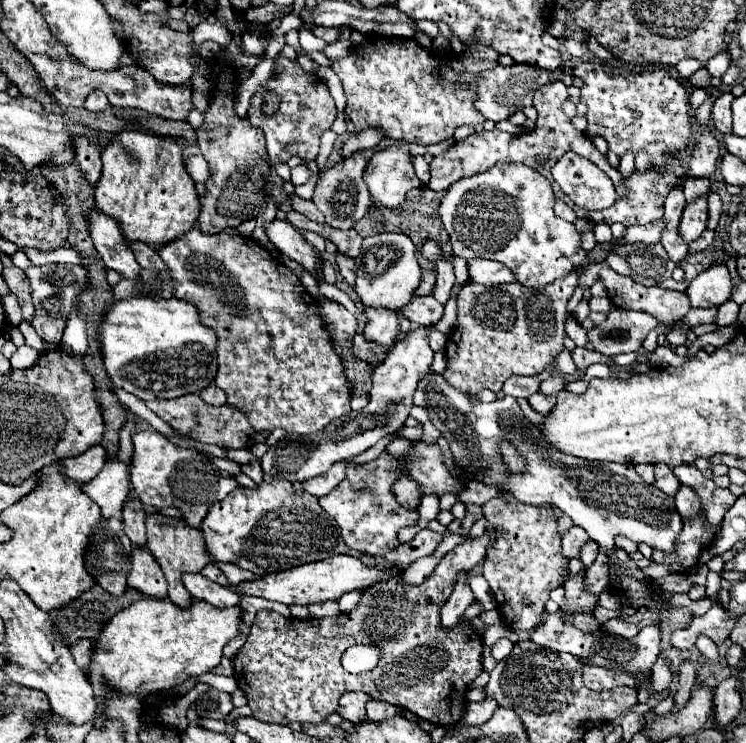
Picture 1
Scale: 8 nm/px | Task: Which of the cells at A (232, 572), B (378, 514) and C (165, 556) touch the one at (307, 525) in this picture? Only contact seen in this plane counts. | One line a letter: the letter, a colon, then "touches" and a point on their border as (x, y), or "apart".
A: touches (239, 567)
B: touches (338, 527)
C: touches (205, 545)

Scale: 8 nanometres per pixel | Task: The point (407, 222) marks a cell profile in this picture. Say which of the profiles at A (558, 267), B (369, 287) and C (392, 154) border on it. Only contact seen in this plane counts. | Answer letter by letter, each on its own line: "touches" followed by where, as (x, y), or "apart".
A: touches (442, 222)
B: touches (400, 232)
C: touches (402, 204)

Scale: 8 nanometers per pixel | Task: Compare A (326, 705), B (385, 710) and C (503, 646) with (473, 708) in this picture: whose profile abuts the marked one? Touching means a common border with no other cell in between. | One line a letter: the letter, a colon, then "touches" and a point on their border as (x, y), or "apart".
A: touches (462, 712)
B: apart
C: apart

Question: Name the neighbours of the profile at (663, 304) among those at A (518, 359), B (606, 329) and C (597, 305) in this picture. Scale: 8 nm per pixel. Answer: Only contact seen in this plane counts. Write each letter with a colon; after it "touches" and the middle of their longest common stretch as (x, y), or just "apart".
A: touches (577, 277)
B: touches (640, 310)
C: touches (611, 302)

